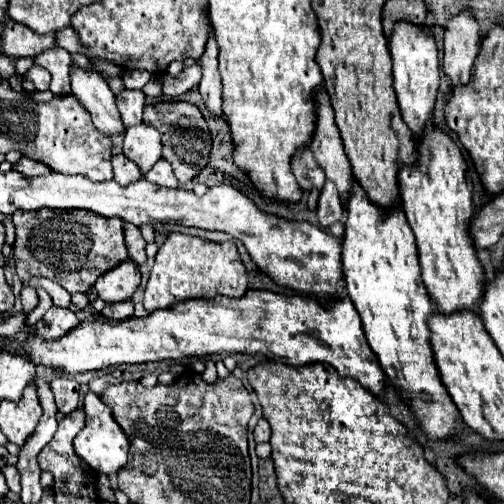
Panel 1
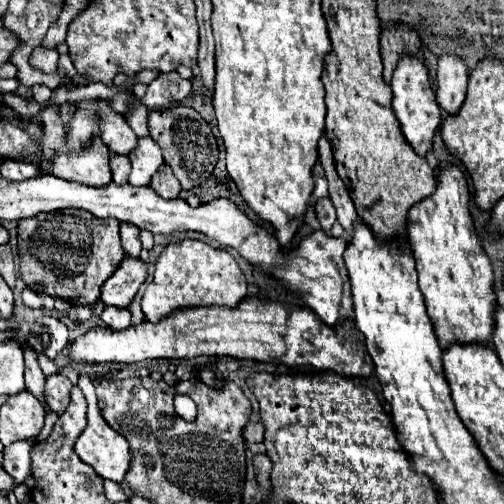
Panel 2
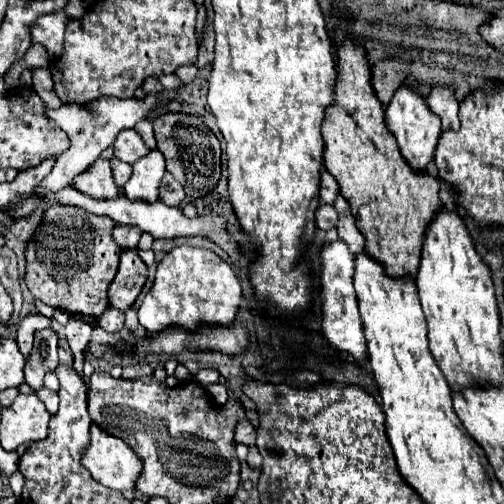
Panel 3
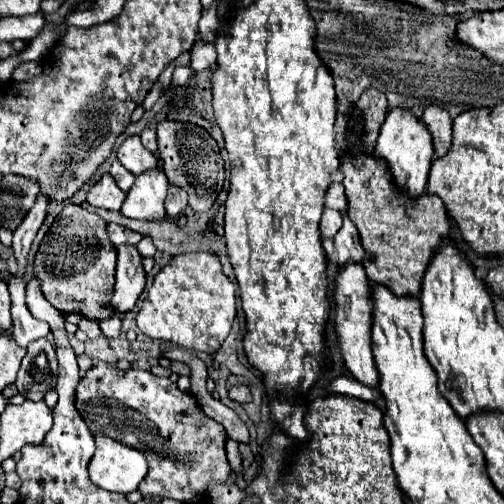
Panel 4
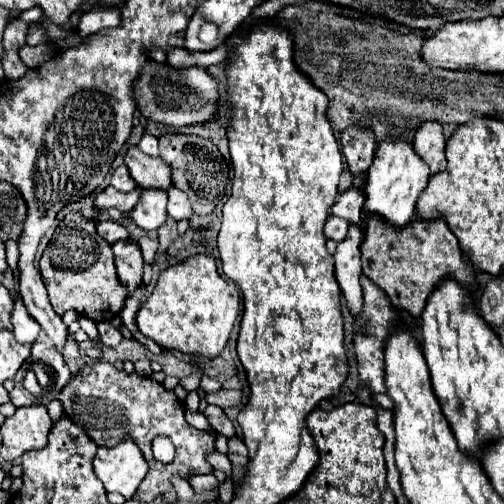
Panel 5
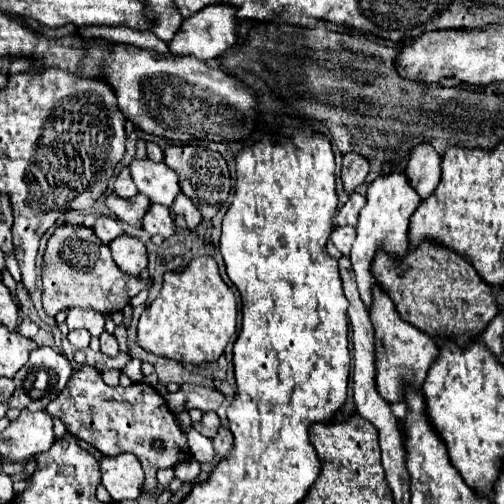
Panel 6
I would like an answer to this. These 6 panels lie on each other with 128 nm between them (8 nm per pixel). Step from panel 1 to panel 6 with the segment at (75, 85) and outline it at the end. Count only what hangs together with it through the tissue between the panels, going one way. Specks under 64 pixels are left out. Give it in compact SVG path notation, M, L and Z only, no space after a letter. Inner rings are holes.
M134 160L130 164L132 180L142 194L146 194L152 202L162 206L172 206L176 196L180 194L178 176L166 164L156 164L152 160Z

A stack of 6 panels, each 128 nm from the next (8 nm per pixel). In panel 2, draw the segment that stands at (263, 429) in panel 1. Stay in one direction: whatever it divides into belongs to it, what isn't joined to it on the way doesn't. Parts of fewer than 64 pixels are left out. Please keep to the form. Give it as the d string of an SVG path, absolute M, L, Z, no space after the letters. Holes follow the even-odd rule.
M248 422L248 424L244 426L242 436L244 436L244 440L246 440L248 444L252 444L252 442L262 442L262 440L264 440L264 426L262 426L260 422Z

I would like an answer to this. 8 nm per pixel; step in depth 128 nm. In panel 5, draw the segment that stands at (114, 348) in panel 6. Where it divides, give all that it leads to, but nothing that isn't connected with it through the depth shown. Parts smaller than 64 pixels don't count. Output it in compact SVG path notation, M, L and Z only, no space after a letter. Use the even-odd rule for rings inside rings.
M96 322L96 326L98 326L98 332L100 332L100 342L102 342L104 346L114 348L114 346L120 344L122 334L120 334L118 328L114 328L110 322Z

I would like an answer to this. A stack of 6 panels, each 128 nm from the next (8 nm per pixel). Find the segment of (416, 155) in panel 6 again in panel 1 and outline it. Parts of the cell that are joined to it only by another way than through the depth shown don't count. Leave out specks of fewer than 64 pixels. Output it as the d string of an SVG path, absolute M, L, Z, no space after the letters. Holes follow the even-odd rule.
M464 10L462 14L448 22L448 30L444 34L442 70L450 80L452 90L468 84L474 58L478 56L478 48L480 48L478 24L472 12Z

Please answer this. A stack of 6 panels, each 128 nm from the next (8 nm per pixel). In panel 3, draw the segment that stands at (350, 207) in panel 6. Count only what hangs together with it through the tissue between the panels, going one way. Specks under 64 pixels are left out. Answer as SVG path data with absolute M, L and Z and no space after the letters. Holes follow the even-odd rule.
M322 172L320 178L320 204L334 204L338 196L338 184L332 174Z

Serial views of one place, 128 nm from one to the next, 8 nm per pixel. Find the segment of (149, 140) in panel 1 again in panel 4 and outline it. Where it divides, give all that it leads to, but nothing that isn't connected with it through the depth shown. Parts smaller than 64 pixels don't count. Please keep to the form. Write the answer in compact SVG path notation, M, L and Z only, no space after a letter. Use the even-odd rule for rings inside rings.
M162 168L156 172L144 172L144 176L136 176L134 186L130 188L120 214L134 220L162 220L164 212L164 198L168 190L168 180Z

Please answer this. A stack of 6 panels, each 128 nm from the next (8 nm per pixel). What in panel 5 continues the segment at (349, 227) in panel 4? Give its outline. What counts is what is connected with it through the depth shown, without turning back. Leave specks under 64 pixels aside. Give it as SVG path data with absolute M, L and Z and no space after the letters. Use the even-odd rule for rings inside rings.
M350 226L348 240L340 242L334 254L336 260L336 280L342 288L342 294L346 298L348 310L354 318L360 316L362 310L362 288L360 288L360 276L362 276L362 266L360 266L360 240L362 240L362 230L358 226Z

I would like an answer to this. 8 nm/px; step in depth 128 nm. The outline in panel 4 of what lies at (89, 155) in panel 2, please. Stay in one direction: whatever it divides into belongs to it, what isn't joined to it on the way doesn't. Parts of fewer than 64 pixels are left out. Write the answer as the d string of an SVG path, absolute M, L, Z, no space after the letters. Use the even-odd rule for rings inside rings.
M110 174L102 176L102 180L94 184L92 190L88 192L88 204L104 210L118 210L124 200L126 200L126 194L116 186Z

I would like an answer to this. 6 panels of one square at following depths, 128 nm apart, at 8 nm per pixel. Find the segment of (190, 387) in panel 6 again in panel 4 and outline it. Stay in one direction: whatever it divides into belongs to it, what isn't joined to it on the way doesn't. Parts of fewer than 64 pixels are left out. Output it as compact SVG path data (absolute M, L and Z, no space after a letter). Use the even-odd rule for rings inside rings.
M238 384L238 386L232 386L232 388L228 390L228 398L234 400L234 402L238 402L238 404L246 404L246 402L252 400L252 394L250 394L250 390L248 390L246 386Z

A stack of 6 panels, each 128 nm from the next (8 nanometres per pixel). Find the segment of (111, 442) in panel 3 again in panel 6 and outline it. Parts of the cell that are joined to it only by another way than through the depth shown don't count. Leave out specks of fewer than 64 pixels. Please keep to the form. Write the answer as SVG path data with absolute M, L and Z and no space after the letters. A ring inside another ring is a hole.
M120 454L114 458L102 458L102 486L112 500L136 500L142 494L144 472L140 462L132 454Z

